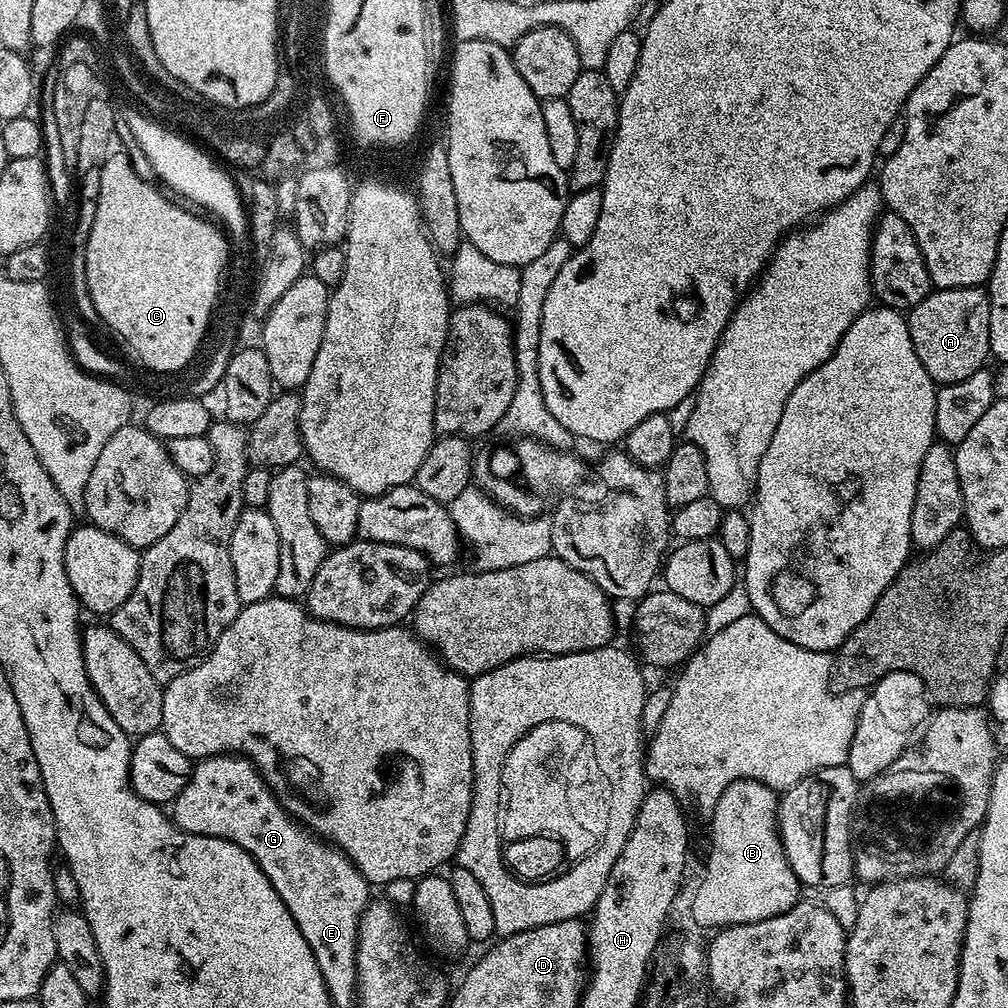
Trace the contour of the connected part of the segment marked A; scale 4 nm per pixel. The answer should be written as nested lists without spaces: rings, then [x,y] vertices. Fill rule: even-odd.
[[[983,287],[933,290],[907,313],[906,319],[910,342],[914,342],[922,366],[937,385],[962,382],[962,378],[970,378],[985,367],[984,359],[990,356],[990,302]]]

